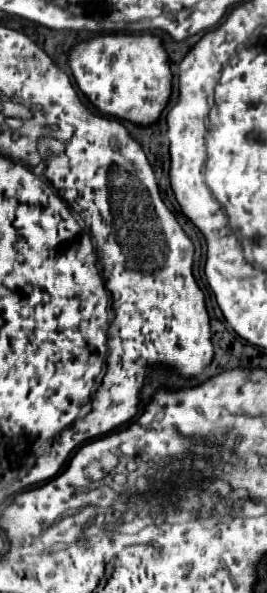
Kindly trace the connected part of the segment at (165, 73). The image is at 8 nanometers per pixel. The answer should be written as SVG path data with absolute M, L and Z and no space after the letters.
M101 35L73 47L69 67L79 89L103 113L151 125L171 95L171 67L161 39L155 35Z

